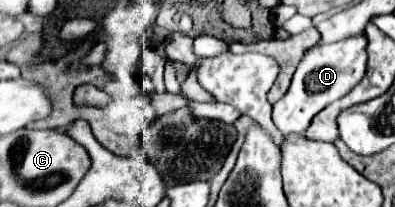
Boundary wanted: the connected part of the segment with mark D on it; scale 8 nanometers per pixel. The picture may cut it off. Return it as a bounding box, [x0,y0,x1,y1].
[273,34,367,134]

